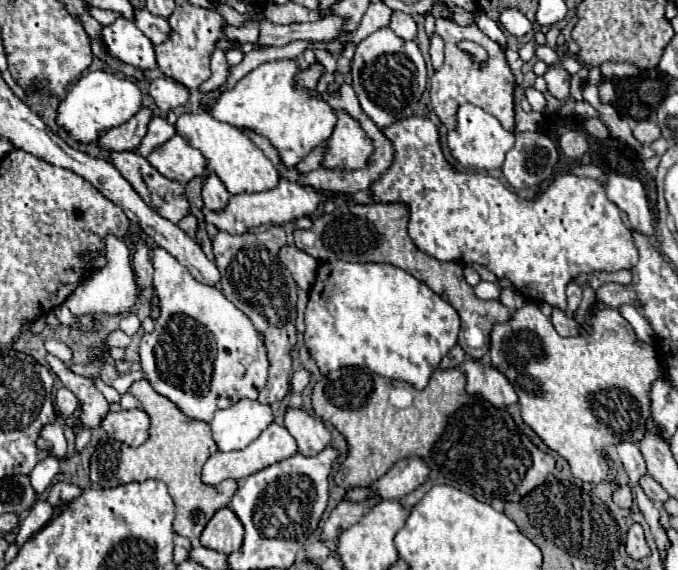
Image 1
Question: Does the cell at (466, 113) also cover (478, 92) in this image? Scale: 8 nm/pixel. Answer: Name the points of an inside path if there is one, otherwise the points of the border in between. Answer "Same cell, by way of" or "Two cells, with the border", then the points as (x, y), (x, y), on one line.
Two cells, with the border (447, 130), (456, 128), (456, 109), (461, 104), (470, 102), (495, 116), (505, 130), (514, 132)

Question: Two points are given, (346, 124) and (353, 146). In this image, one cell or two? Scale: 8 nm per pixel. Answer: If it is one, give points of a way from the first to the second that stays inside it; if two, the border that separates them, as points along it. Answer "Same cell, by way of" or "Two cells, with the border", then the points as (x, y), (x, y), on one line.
Same cell, by way of (352, 134)

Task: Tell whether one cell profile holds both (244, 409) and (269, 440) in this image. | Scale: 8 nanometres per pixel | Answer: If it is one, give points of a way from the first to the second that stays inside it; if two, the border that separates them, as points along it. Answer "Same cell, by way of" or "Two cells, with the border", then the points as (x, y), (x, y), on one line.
Two cells, with the border (218, 451), (232, 452), (246, 448), (261, 435), (261, 432), (269, 424), (274, 422)

